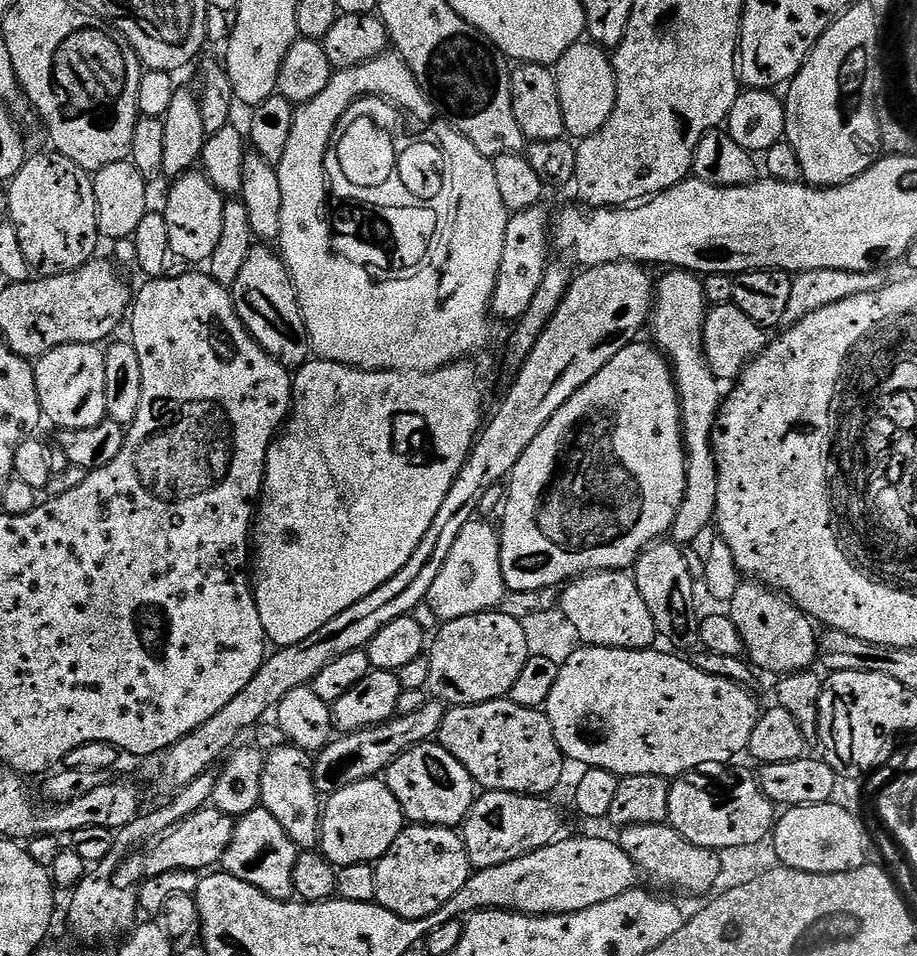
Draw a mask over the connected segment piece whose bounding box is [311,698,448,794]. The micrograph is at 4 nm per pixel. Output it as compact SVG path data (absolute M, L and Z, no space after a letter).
M425 699L414 714L396 716L384 724L376 724L373 728L363 728L357 732L346 732L332 738L327 745L315 753L311 765L312 781L317 792L331 794L347 784L362 782L387 773L390 762L419 744L427 744L439 737L442 718L446 718L448 708L440 700Z

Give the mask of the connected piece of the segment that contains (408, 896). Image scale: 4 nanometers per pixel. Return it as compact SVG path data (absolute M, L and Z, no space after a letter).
M429 824L405 826L394 838L390 850L374 864L376 870L375 903L398 914L403 920L418 920L442 910L474 869L468 860L463 835L450 828Z

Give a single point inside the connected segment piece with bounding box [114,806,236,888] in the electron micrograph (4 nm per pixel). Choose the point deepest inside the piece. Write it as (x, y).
(199, 841)

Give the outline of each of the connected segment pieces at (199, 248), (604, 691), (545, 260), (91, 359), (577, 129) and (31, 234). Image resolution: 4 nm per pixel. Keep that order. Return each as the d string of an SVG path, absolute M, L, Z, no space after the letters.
M193 170L185 175L175 177L171 181L172 189L168 192L168 201L162 205L166 218L166 226L170 226L170 246L178 258L182 258L189 265L200 266L211 260L214 249L218 247L218 238L222 238L222 210L226 199L224 193L208 181L208 177Z
M580 646L570 654L564 664L560 665L558 682L554 682L554 690L550 690L550 698L542 711L548 715L550 730L554 730L554 738L563 750L565 757L584 768L610 770L621 778L637 776L638 774L654 774L665 778L683 776L689 772L707 769L707 764L728 764L735 756L744 756L748 750L750 734L754 734L754 726L760 720L761 705L756 705L753 693L742 687L741 684L730 682L726 678L718 678L698 670L691 659L680 656L671 656L668 652L656 652L646 648L594 648Z
M537 206L530 210L513 212L508 217L506 242L502 246L502 266L498 270L490 309L491 315L496 315L500 320L515 322L522 318L522 314L526 314L549 266L550 216L548 220L542 209L543 207Z
M67 344L51 348L46 355L35 361L36 385L40 410L45 417L48 416L57 424L57 429L86 430L98 426L108 415L106 410L106 362L104 352L94 344Z
M581 42L570 46L566 54L554 66L558 82L558 98L562 102L564 130L577 141L602 130L616 105L616 72L605 49L591 43Z
M47 151L40 152L37 156L29 155L22 170L18 170L18 174L7 185L6 216L14 230L18 230L18 242L22 246L22 254L29 269L40 276L60 276L64 272L78 270L93 259L97 255L96 243L101 243L102 237L96 217L93 177L82 166L70 162L70 158L66 158L61 152Z

